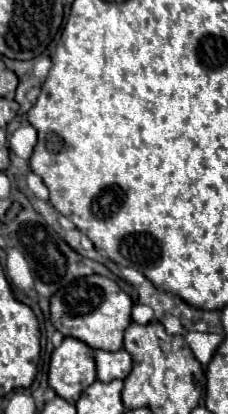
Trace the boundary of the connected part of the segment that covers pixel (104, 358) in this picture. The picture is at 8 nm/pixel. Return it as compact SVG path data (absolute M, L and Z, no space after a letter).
M124 349L114 353L96 351L94 359L96 359L96 377L102 383L108 383L114 379L126 379L128 373L132 371L132 357Z

